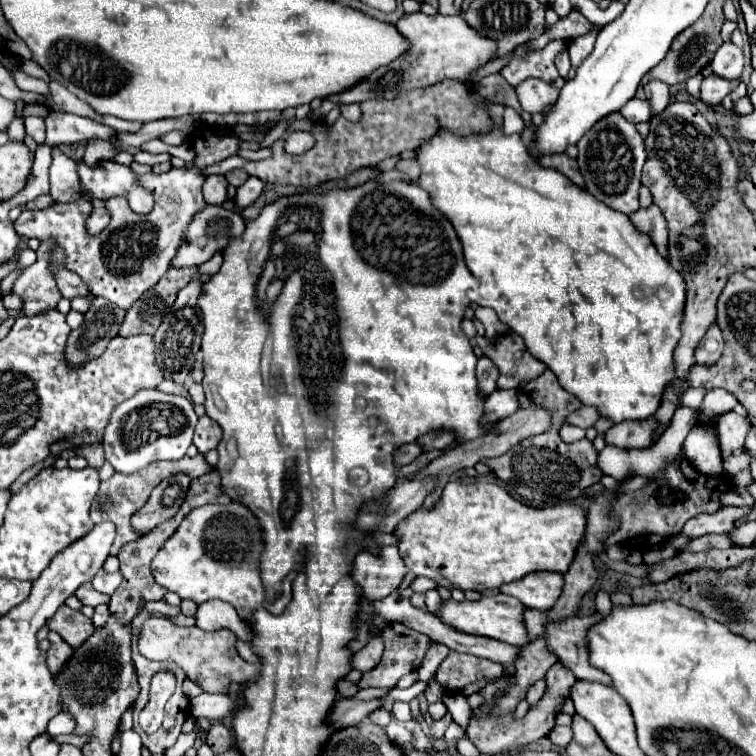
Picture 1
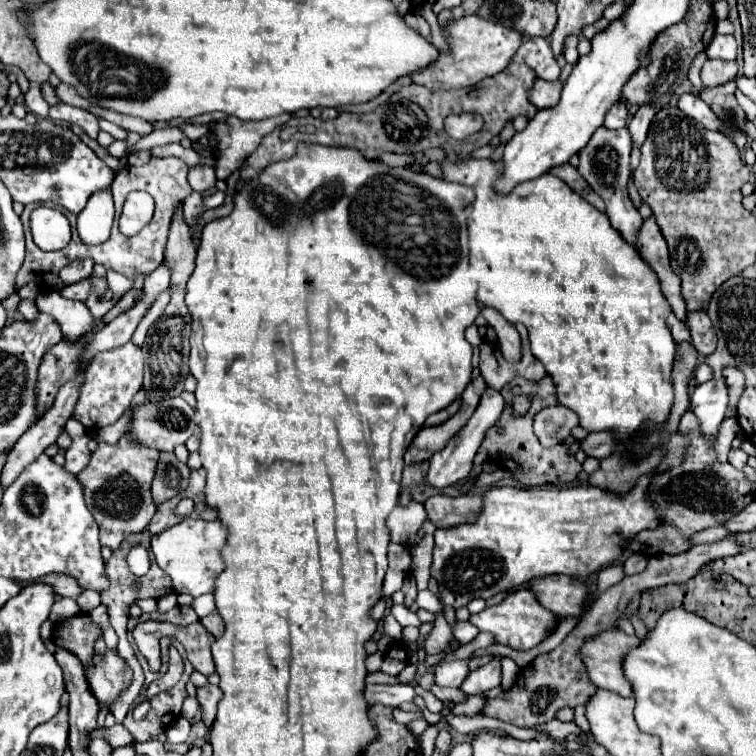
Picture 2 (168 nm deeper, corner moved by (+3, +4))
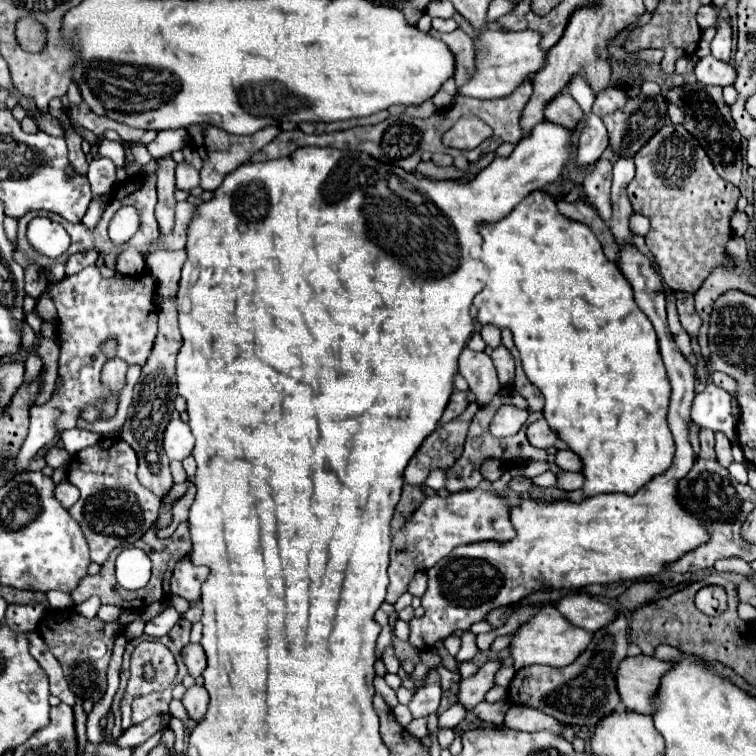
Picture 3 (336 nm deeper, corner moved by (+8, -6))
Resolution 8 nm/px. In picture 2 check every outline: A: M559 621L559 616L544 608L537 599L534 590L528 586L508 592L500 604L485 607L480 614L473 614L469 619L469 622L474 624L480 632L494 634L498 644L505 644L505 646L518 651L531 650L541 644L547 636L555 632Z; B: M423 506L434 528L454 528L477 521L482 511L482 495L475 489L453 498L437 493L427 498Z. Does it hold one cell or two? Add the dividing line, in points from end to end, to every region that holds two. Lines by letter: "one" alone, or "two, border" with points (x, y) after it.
A: one
B: one

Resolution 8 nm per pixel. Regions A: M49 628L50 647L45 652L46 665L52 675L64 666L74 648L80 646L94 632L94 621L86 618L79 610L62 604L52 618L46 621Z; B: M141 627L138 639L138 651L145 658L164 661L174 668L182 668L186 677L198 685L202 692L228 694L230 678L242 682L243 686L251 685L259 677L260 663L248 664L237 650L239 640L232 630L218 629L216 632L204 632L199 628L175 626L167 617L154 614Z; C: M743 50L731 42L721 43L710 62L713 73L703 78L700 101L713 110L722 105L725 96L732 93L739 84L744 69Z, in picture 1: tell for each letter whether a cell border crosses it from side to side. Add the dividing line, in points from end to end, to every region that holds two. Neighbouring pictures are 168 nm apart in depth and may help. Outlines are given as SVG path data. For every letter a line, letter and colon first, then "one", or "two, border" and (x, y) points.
A: two, border (49, 630), (55, 631), (72, 649)
B: one
C: two, border (713, 73), (726, 79), (738, 80)

